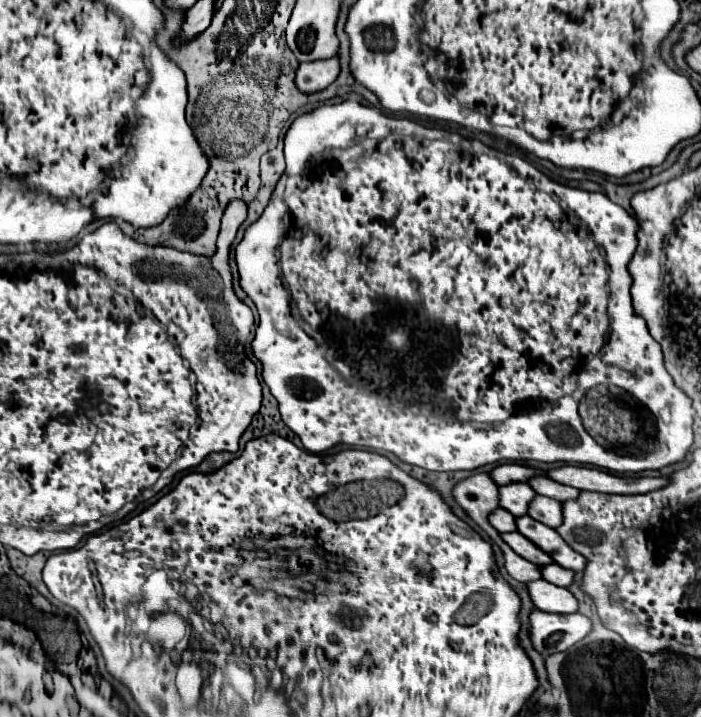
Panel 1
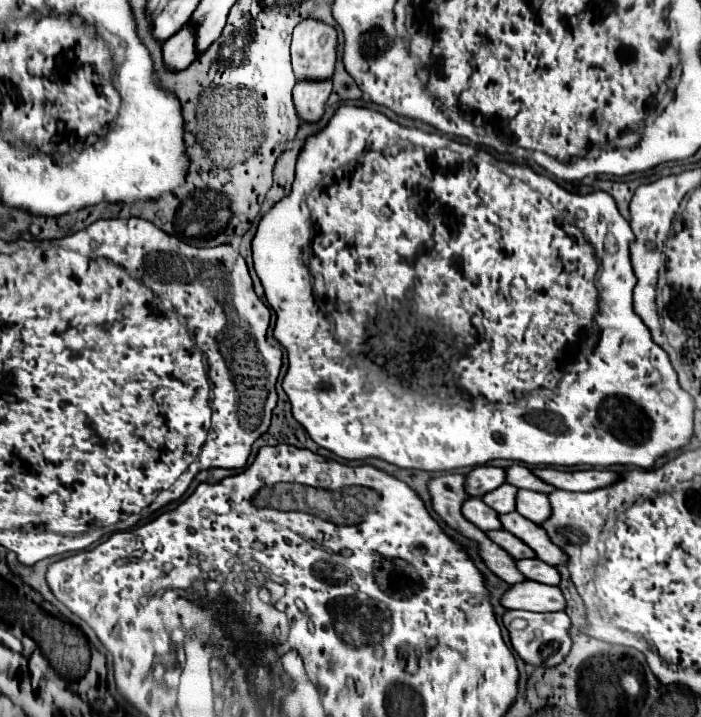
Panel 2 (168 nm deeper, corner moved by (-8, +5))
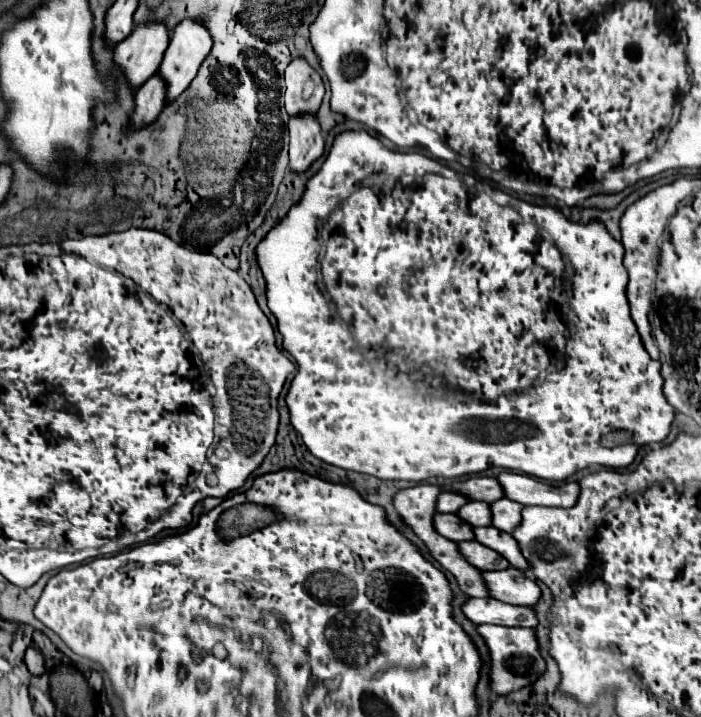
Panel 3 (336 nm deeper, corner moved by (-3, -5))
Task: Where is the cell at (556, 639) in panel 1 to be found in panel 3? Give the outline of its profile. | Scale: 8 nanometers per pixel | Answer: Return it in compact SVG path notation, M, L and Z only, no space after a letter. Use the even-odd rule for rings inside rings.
M483 624L477 632L485 638L491 652L491 688L495 694L509 694L533 684L547 668L545 658L541 654L541 646L535 634L535 628L509 628L509 626L493 626Z

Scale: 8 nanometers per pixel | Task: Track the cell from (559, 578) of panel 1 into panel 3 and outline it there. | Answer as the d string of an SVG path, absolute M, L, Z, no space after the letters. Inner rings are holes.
M517 568L483 572L483 578L491 588L491 598L509 604L523 604L523 606L533 606L541 598L541 590L537 582Z

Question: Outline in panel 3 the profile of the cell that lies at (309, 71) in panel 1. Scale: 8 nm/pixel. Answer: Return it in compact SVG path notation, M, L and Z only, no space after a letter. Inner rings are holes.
M301 114L289 118L289 166L293 172L303 172L325 150L325 140L317 116Z

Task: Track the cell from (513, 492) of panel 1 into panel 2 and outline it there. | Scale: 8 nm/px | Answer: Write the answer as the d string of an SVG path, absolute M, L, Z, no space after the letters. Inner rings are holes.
M504 484L504 486L498 486L496 490L488 492L482 496L482 502L488 504L492 510L496 510L498 514L506 514L506 512L512 512L516 510L516 490L514 486L510 484Z

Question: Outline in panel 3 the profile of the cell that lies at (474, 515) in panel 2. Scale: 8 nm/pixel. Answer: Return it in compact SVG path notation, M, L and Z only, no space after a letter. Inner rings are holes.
M455 514L435 516L435 526L439 528L439 532L443 532L447 538L453 538L455 542L471 540L471 536L473 536L473 528Z

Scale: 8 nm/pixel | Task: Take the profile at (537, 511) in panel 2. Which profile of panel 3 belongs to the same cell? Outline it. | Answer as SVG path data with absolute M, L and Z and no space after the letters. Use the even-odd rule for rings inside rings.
M503 498L491 504L491 512L493 512L493 526L503 532L513 532L523 520L521 518L523 504L517 504L509 498Z

